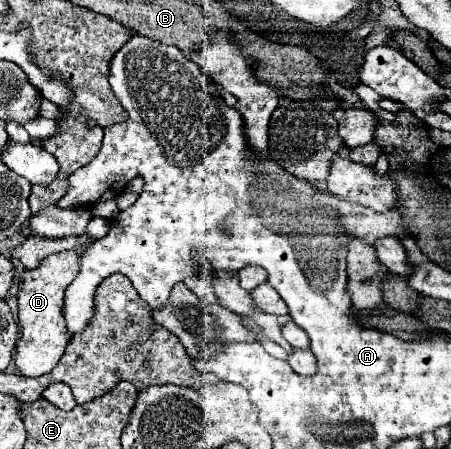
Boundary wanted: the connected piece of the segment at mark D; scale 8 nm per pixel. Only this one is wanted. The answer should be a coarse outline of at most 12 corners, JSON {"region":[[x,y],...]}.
{"region":[[80,251],[24,269],[18,285],[16,369],[52,371],[70,339],[64,291]]}

